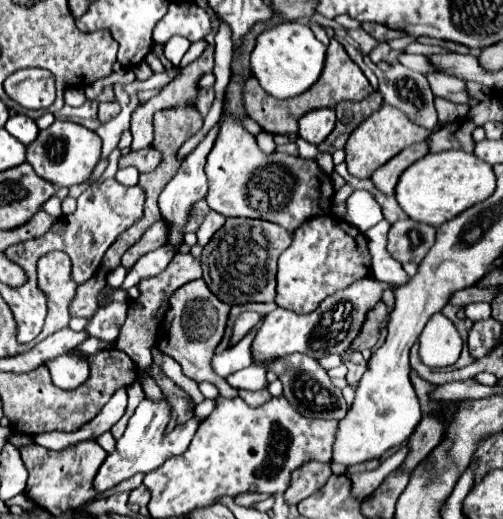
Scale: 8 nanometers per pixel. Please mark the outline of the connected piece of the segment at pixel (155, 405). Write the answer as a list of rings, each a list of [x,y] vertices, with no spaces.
[[[146,398],[146,400],[142,400],[142,404],[136,408],[136,412],[132,414],[132,418],[128,422],[124,436],[118,440],[116,450],[112,454],[108,454],[100,472],[96,474],[94,488],[98,492],[112,490],[116,484],[128,480],[130,476],[134,476],[138,472],[152,472],[152,470],[160,468],[170,456],[174,456],[174,454],[162,452],[162,438],[164,438],[164,432],[166,432],[170,420],[172,420],[172,406],[170,406],[168,398],[162,398],[162,400],[148,400]]]

